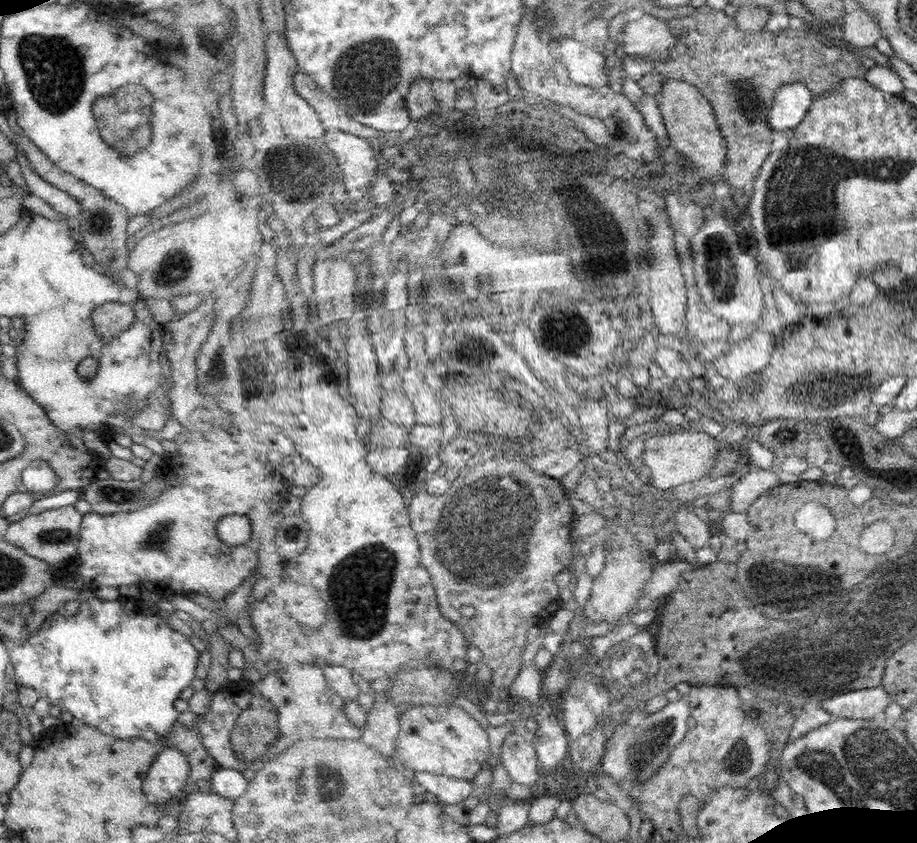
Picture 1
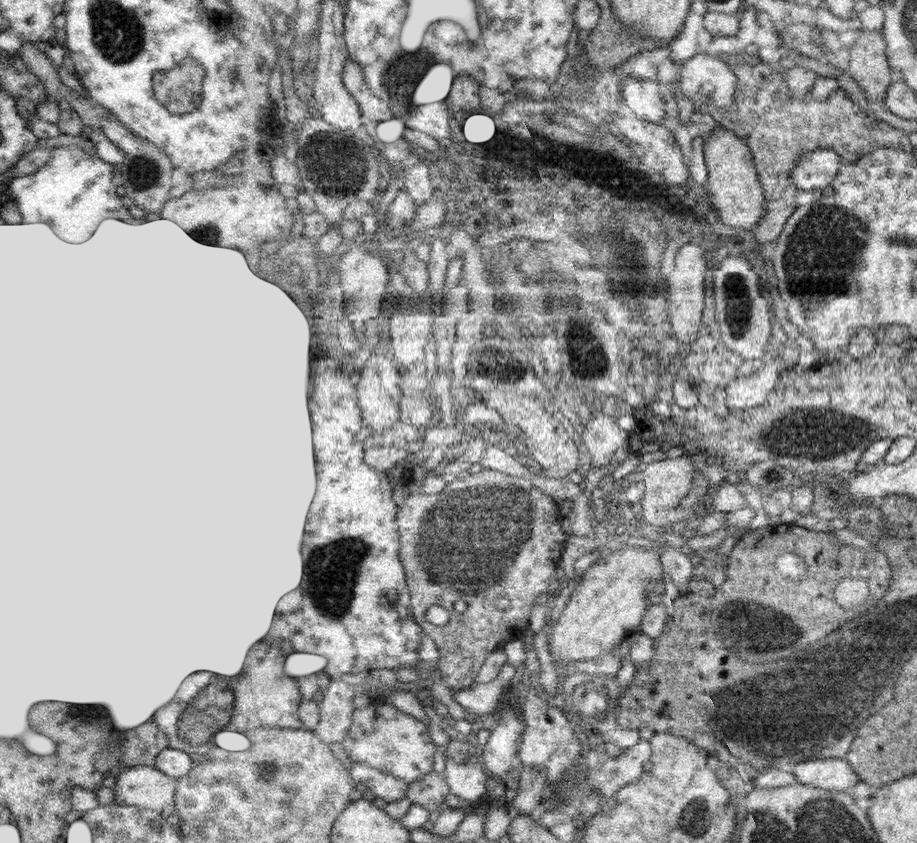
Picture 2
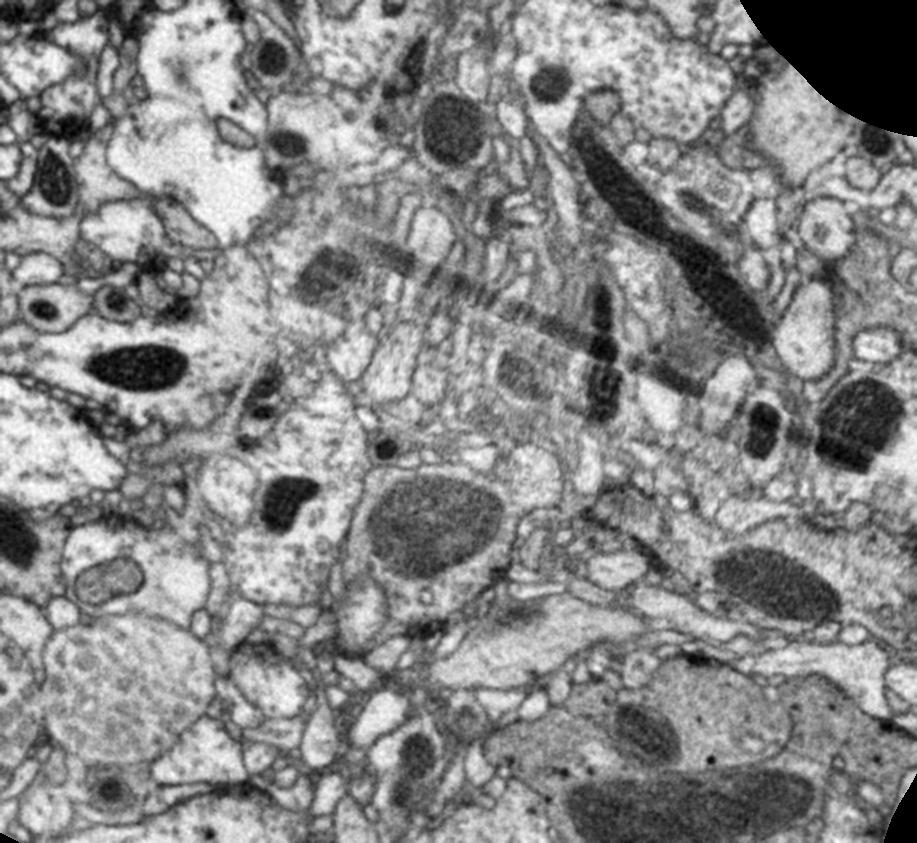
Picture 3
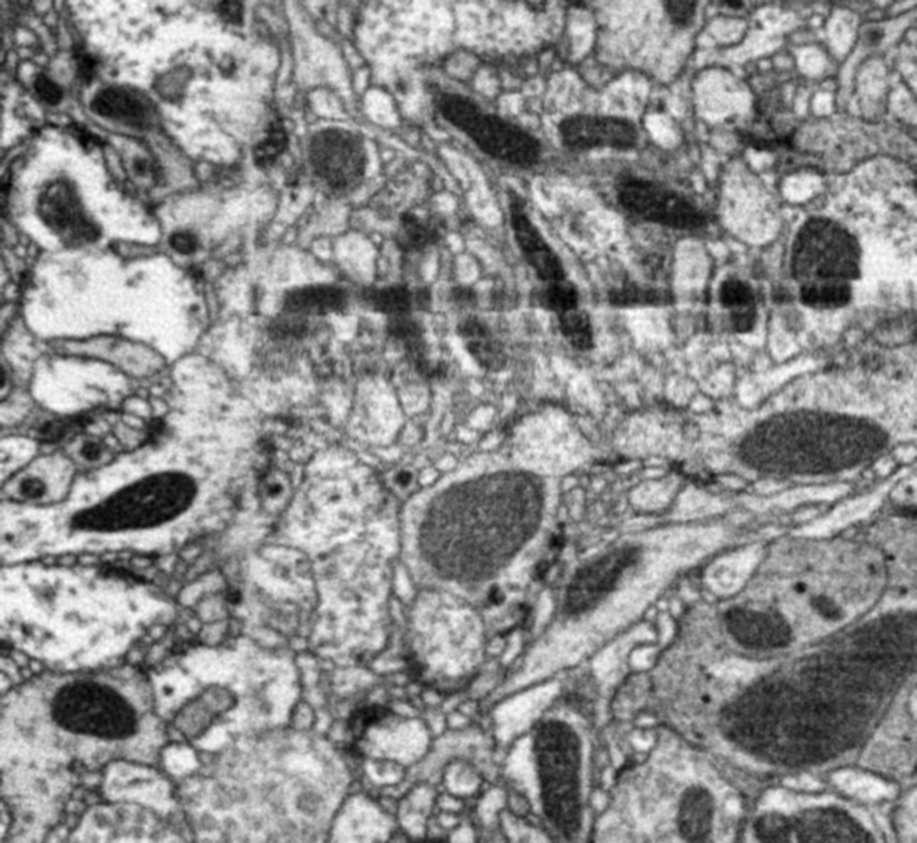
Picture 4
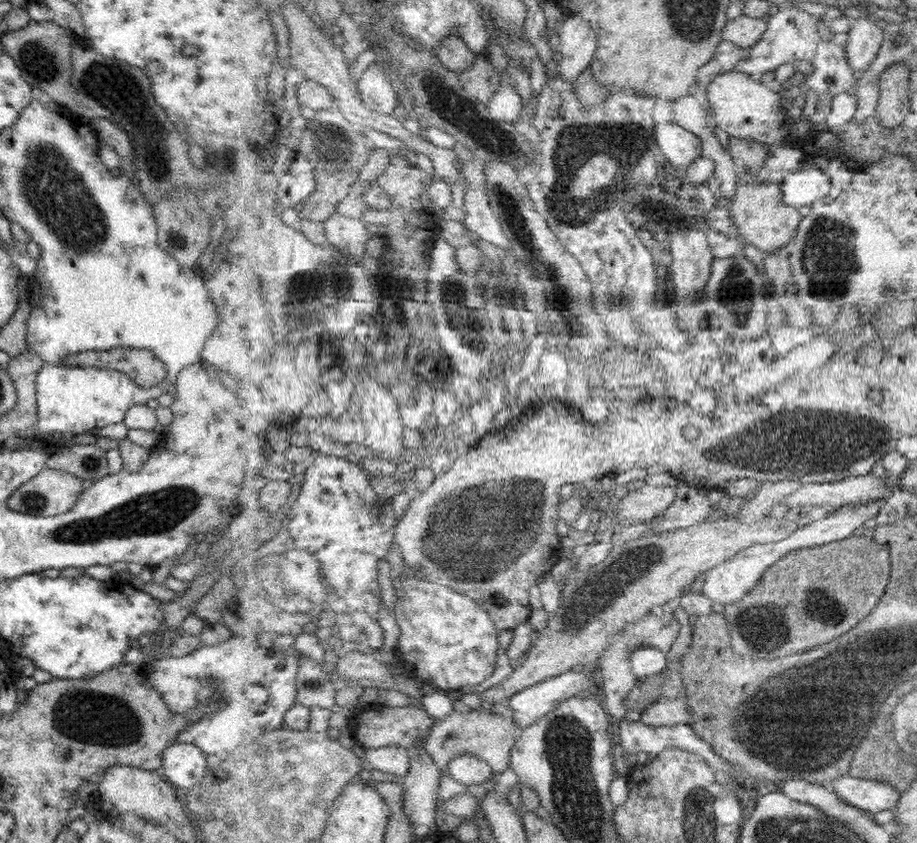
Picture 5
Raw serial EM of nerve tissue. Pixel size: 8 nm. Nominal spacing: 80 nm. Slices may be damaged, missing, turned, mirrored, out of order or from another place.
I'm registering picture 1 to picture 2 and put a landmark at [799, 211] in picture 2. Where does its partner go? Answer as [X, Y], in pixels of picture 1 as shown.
[771, 157]

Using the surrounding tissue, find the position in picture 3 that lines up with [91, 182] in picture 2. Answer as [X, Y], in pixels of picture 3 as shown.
[221, 45]

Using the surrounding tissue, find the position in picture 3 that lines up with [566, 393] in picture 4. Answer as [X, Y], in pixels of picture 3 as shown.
[568, 439]

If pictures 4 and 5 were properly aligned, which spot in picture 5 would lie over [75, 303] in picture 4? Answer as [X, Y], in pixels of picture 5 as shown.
[82, 311]

